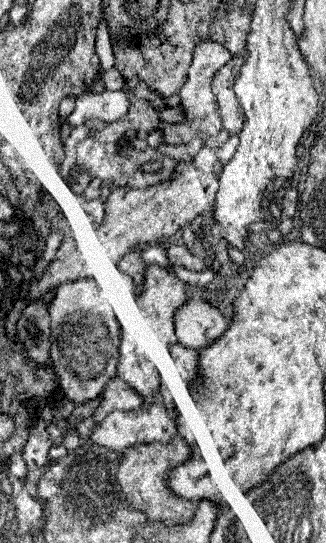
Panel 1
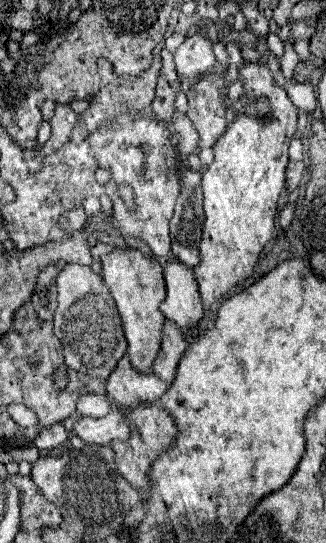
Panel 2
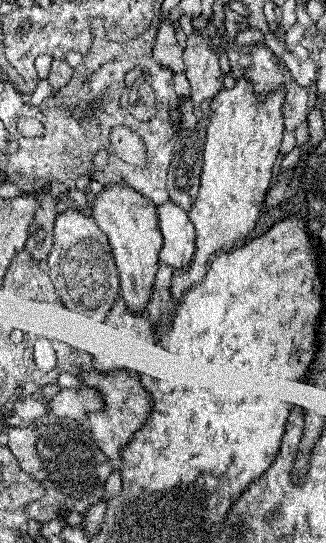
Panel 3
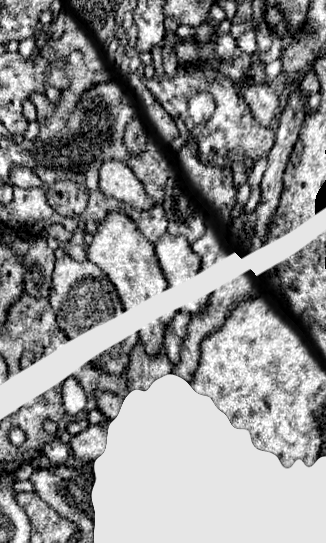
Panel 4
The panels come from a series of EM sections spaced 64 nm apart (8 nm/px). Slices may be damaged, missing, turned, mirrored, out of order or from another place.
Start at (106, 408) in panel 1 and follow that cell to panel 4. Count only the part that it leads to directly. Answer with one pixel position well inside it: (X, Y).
(148, 376)

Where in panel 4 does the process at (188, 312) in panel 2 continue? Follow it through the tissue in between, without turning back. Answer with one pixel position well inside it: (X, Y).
(183, 268)

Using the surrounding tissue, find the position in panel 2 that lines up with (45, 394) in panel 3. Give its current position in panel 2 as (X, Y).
(61, 420)

